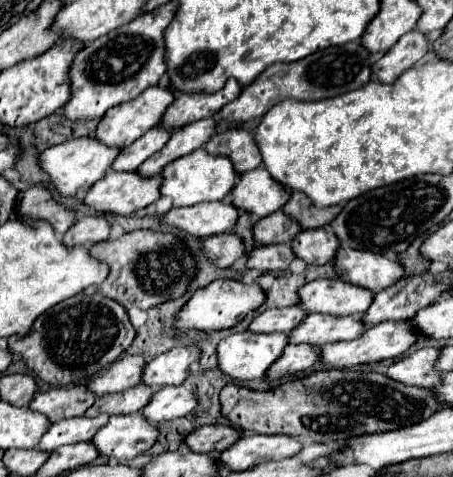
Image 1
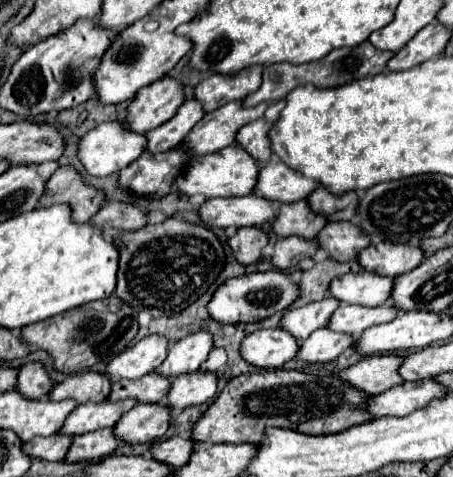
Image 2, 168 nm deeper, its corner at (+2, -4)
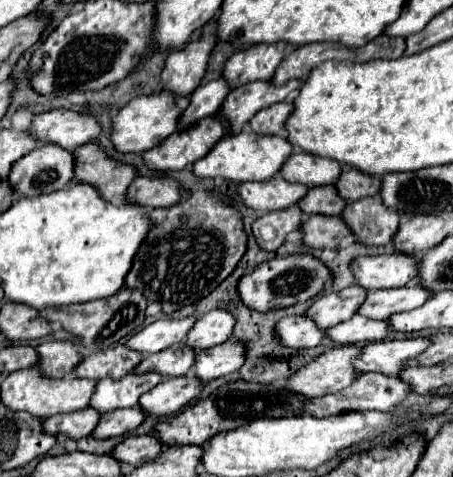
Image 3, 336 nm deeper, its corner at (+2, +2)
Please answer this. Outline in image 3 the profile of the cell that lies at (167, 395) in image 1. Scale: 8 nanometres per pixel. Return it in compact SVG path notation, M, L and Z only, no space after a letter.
M227 340L225 344L213 346L211 350L197 352L193 370L201 382L209 382L213 378L239 370L243 362L245 362L245 344L241 340Z

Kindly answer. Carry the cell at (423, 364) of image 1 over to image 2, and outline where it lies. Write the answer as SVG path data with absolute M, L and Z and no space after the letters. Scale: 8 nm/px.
M389 354L389 356L369 356L357 362L355 366L341 372L341 378L345 378L349 384L363 392L385 392L391 390L405 380L399 374L399 368L403 366L403 358Z

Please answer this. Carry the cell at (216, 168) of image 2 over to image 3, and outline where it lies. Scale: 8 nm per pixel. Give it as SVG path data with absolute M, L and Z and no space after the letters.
M243 130L235 136L225 136L213 146L213 150L193 164L193 172L199 178L225 178L233 182L251 182L251 180L269 180L279 174L283 162L291 156L293 146L283 136L265 136L251 130Z

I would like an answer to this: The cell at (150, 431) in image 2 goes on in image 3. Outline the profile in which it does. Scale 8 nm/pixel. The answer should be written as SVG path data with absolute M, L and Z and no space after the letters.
M191 372L175 378L165 378L163 382L159 382L159 386L143 394L141 406L143 410L147 410L147 414L153 416L173 416L187 402L199 398L203 386L205 384Z

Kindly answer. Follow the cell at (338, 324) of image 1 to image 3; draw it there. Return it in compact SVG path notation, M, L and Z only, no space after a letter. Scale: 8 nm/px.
M415 280L413 286L371 290L367 300L359 308L359 314L363 314L365 318L389 320L389 316L397 312L407 312L407 310L423 306L431 296L433 296L431 290L427 290L419 280Z

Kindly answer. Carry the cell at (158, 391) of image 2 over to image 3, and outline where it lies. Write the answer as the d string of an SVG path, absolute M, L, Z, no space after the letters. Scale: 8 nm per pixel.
M179 344L169 346L167 350L161 350L157 354L147 356L135 372L161 372L163 376L181 376L191 370L195 364L195 350L191 346Z

